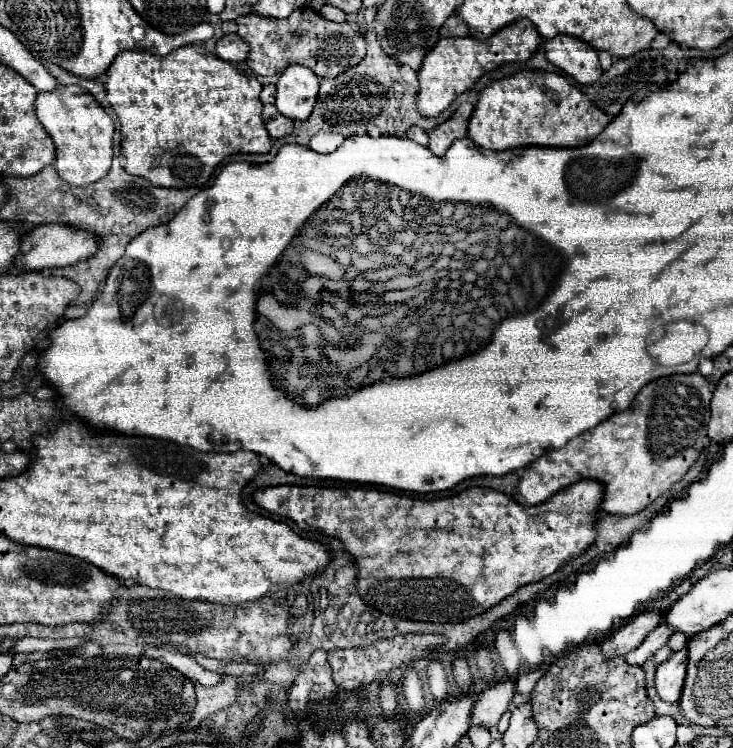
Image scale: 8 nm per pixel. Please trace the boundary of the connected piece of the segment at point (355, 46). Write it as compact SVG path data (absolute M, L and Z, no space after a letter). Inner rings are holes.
M299 8L285 20L249 14L237 18L237 26L237 34L251 46L247 66L261 76L273 76L291 64L303 64L321 78L337 78L347 68L357 66L365 56L365 38L357 24L329 22L311 8Z

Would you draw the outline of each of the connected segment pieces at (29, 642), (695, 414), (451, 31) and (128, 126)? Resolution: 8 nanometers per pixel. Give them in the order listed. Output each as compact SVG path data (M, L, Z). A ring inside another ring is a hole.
M25 637L14 641L12 654L28 654L34 652L50 652L52 650L61 650L77 647L87 641L79 638L53 639L45 638L38 639Z
M699 372L671 374L671 376L649 382L647 386L641 388L641 392L637 394L637 398L627 410L609 416L605 422L573 438L563 448L549 450L545 456L531 462L523 470L523 476L517 484L515 500L523 506L537 506L545 502L549 496L553 496L557 490L563 490L565 486L571 486L579 482L581 478L585 478L585 480L597 480L599 484L603 484L605 492L603 492L601 510L605 510L607 514L633 516L641 512L655 498L667 492L673 484L677 484L687 474L691 464L699 458L705 444L709 444L707 440L709 402L711 402L709 382Z
M455 14L445 22L445 26L441 28L441 34L443 36L467 36L469 34L469 26L461 18L457 18L457 14Z
M189 44L167 56L149 52L121 52L107 70L107 100L121 122L123 168L165 188L203 188L215 166L231 154L267 154L271 136L261 118L261 82L239 72L233 64L207 52L201 44Z

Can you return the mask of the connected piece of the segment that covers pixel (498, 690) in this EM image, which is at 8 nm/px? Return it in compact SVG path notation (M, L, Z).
M503 680L489 684L479 696L479 702L473 708L473 724L483 724L485 728L497 726L499 718L509 710L509 704L515 696L515 680Z

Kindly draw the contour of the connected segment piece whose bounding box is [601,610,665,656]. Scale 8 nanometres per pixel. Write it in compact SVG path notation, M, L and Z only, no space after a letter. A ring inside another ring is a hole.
M649 610L649 612L641 612L637 616L633 616L623 628L617 628L615 632L611 632L603 642L601 642L601 650L605 656L625 656L627 652L635 650L645 636L657 628L657 624L661 624L665 610Z

